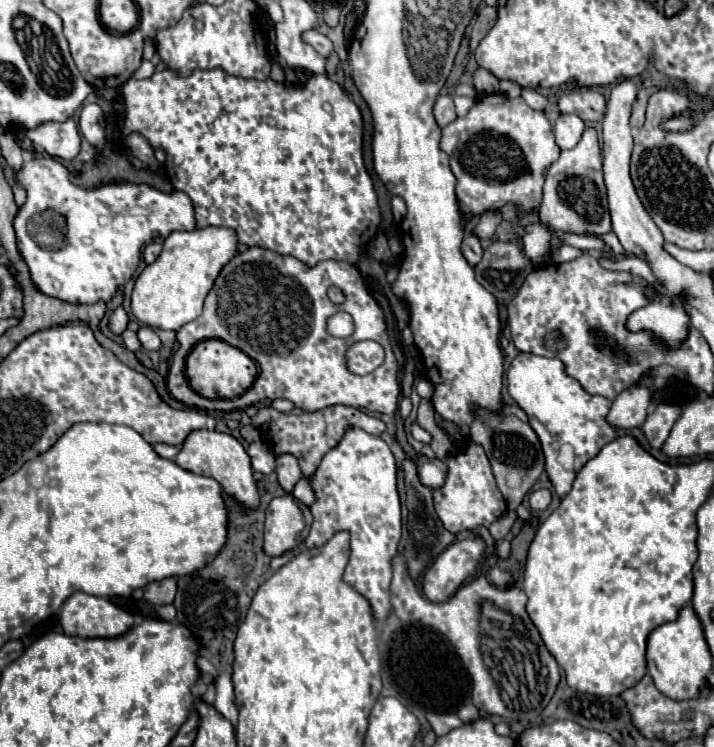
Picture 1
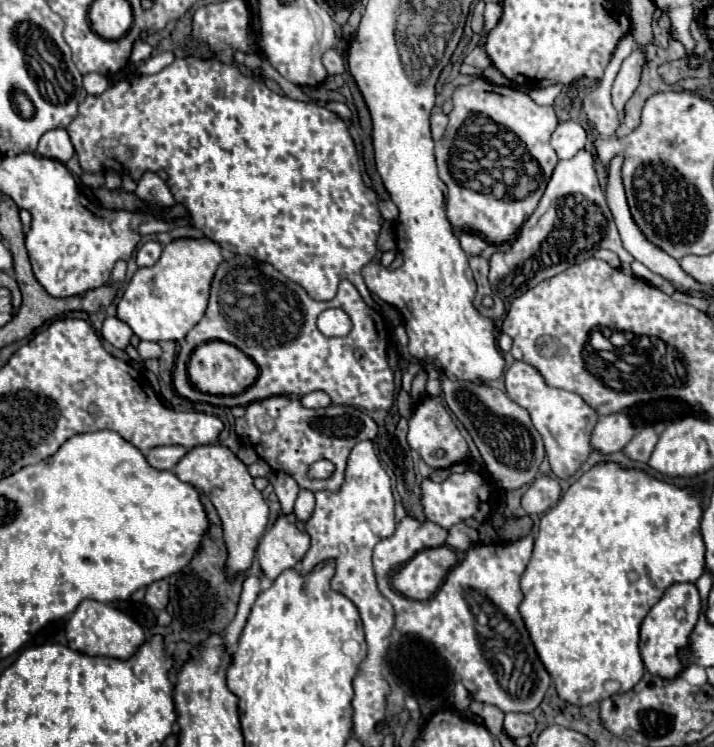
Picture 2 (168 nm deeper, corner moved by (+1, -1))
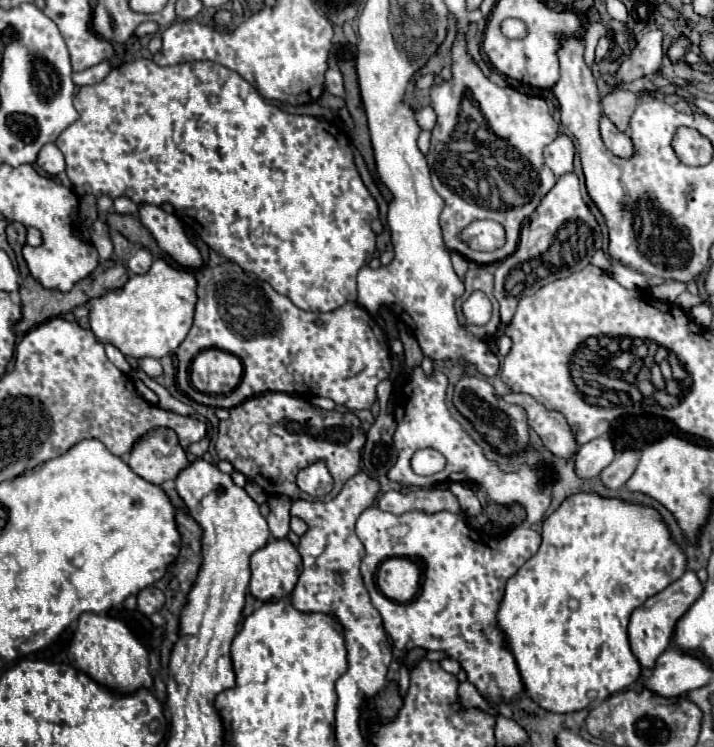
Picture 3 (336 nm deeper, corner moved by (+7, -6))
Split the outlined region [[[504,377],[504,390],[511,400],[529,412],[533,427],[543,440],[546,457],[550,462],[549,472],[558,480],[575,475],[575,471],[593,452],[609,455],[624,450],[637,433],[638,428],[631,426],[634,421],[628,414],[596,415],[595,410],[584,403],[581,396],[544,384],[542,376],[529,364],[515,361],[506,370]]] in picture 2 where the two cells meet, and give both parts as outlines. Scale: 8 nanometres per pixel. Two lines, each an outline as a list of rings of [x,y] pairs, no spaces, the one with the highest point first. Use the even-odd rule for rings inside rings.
[[[515,361],[504,373],[505,391],[511,400],[523,406],[529,412],[533,427],[536,428],[544,443],[546,457],[550,462],[549,472],[554,477],[567,479],[575,475],[575,471],[585,463],[587,457],[593,453],[591,435],[597,424],[599,415],[595,410],[584,403],[583,398],[573,392],[559,388],[550,388],[544,384],[539,372],[524,364]]]
[[[623,413],[598,418],[591,435],[592,451],[609,455],[624,450],[638,430],[631,423],[634,421]]]

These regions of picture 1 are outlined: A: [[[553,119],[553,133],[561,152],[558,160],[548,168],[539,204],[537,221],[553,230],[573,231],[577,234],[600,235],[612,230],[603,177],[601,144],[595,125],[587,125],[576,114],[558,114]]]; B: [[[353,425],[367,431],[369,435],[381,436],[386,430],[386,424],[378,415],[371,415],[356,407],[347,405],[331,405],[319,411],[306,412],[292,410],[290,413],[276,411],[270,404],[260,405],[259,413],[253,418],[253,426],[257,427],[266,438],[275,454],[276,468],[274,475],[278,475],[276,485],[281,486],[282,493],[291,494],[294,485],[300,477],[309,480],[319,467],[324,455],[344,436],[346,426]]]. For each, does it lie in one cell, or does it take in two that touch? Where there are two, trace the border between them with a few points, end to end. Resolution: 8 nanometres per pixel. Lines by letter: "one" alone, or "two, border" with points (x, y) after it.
A: two, border (587, 125), (581, 132), (579, 141), (574, 146), (561, 150)
B: two, border (275, 455), (283, 452), (290, 453), (297, 460), (303, 475)

